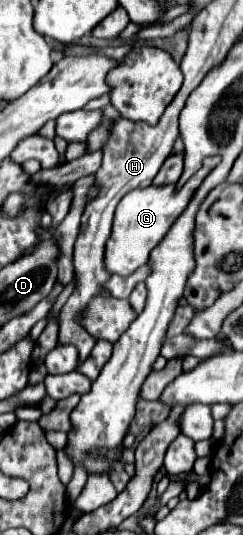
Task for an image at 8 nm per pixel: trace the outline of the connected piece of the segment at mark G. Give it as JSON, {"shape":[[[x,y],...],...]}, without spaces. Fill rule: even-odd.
{"shape":[[[217,157],[205,159],[205,165],[199,169],[199,173],[195,173],[181,187],[179,193],[175,191],[175,185],[161,185],[161,187],[149,185],[145,189],[135,189],[133,193],[127,193],[121,199],[121,205],[117,207],[115,221],[113,221],[113,233],[111,233],[107,247],[105,247],[103,261],[105,261],[107,273],[127,277],[147,263],[151,249],[165,237],[165,233],[169,231],[173,221],[183,213],[185,205],[189,203],[189,199],[193,197],[193,193],[197,189],[197,183],[201,183],[205,179],[205,173],[209,169],[213,169],[213,165],[217,165]]]}

